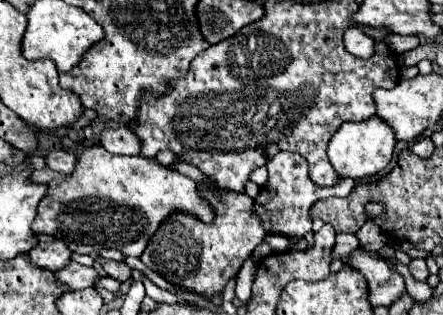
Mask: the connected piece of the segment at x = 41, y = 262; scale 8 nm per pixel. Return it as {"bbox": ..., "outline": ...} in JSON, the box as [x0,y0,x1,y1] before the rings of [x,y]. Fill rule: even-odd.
{"bbox":[29,234,71,272],"outline":[[[46,234],[37,235],[37,246],[29,252],[33,266],[41,266],[41,268],[53,270],[53,272],[67,266],[69,256],[71,256],[71,252],[61,240],[51,238]]]}

